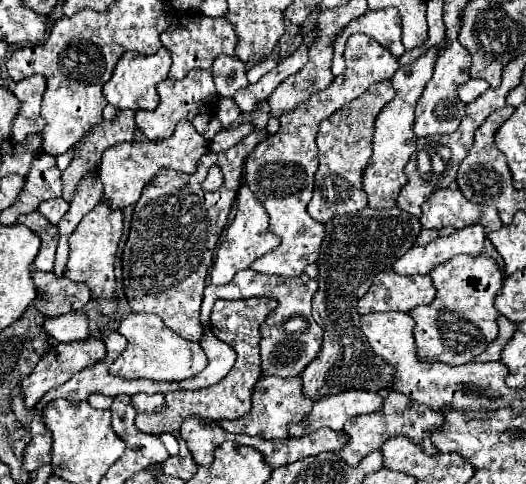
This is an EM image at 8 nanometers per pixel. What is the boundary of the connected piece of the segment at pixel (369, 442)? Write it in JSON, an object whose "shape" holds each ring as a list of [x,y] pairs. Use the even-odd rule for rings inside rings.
{"shape":[[[389,392],[385,402],[383,402],[383,408],[379,412],[375,412],[375,414],[361,414],[357,418],[351,418],[345,424],[343,432],[349,436],[349,442],[341,448],[339,456],[349,466],[357,466],[357,462],[361,462],[361,458],[365,458],[373,450],[379,450],[381,444],[387,438],[391,438],[391,436],[407,436],[411,442],[415,442],[415,446],[425,450],[425,454],[435,456],[439,450],[437,450],[437,446],[433,446],[431,434],[433,434],[433,430],[441,430],[443,424],[445,424],[445,418],[439,412],[433,412],[427,406],[421,406],[421,404],[413,402],[405,394]]]}

